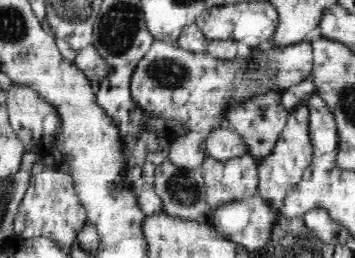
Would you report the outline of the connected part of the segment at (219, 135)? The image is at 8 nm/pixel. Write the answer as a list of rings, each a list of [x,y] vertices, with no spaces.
[[[229,126],[220,127],[206,135],[206,151],[208,156],[220,162],[249,153],[248,145]]]

